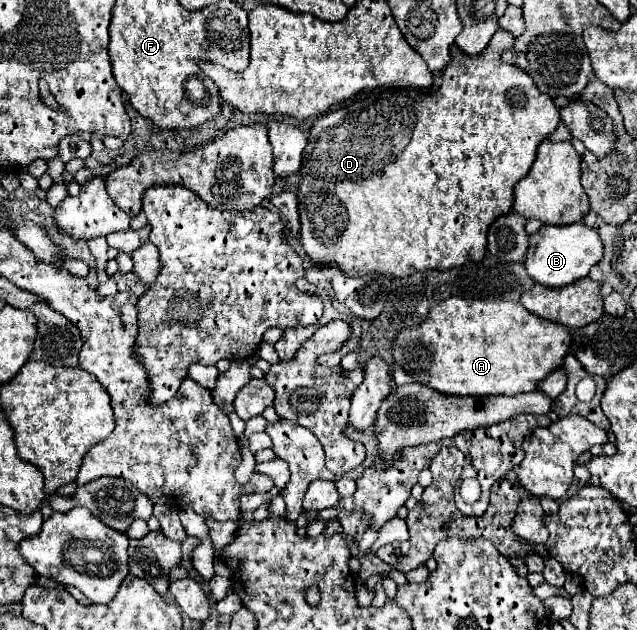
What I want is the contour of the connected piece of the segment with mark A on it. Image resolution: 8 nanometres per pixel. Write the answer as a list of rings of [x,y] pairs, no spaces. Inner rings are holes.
[[[451,296],[443,300],[443,308],[433,308],[427,318],[415,328],[403,328],[393,340],[393,358],[407,374],[419,384],[429,384],[429,388],[455,396],[489,396],[503,394],[515,396],[521,392],[537,390],[537,382],[543,380],[551,370],[559,368],[563,356],[571,344],[569,330],[561,324],[543,320],[531,314],[519,302],[505,300],[465,300]]]

